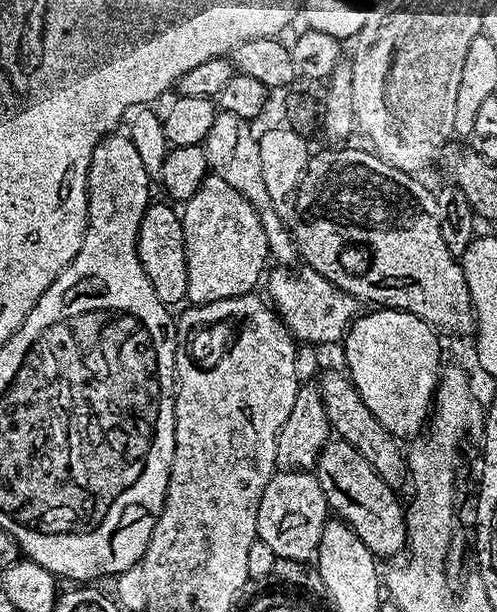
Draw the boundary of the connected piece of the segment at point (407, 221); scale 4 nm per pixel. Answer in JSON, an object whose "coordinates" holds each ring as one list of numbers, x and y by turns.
{"coordinates":[[332,147,336,149,324,149,321,153,313,152,308,159,308,170,304,173,300,181,300,188,294,194,294,209,298,214,300,212,300,222,294,225,294,236,299,256,307,268,312,269,318,275,330,279,342,291,350,295,359,297,361,302,371,304,376,307,386,309,401,309,403,313,414,315,422,319,427,325,439,331,441,334,450,333,449,335,468,335,477,328,477,318,475,307,472,305,470,288,467,286,466,275,463,273,461,262,446,247,446,242,442,239,440,230,440,220,436,210,436,194,430,188,420,182,419,176,402,171,394,167,390,162,382,160,374,152,364,149,344,149,348,147]]}

